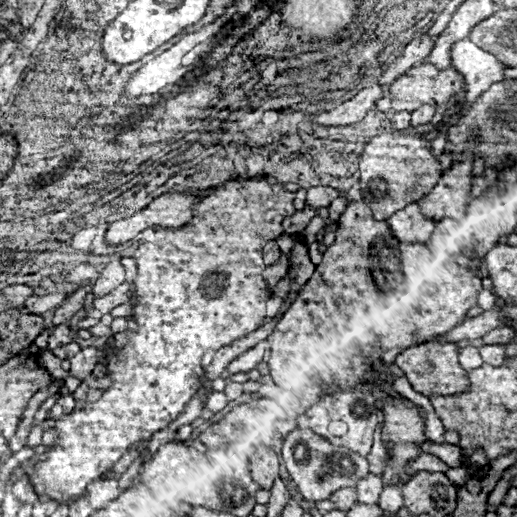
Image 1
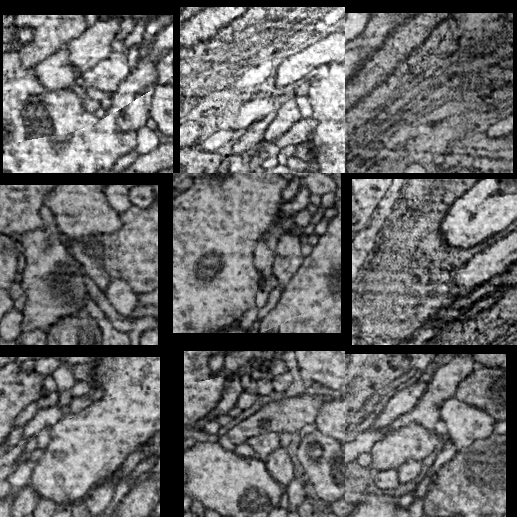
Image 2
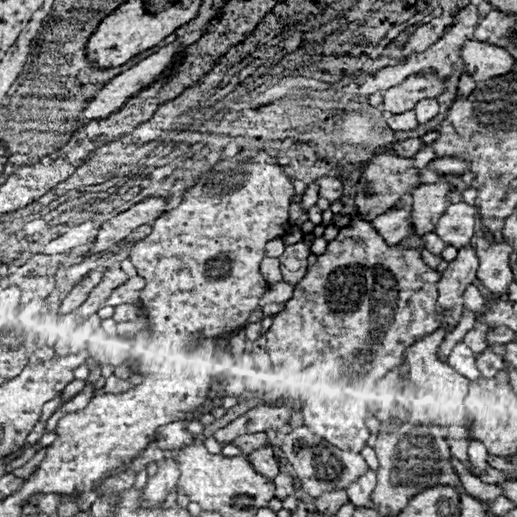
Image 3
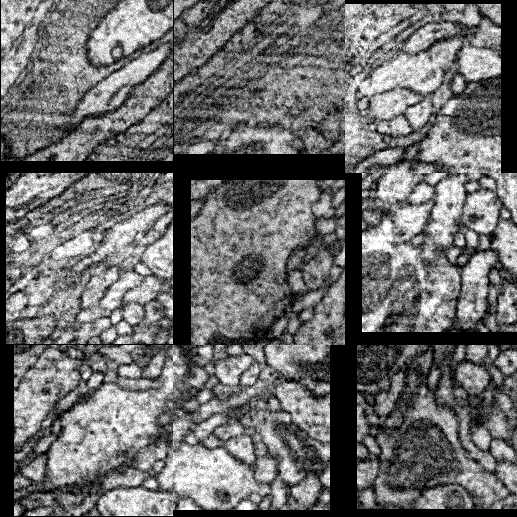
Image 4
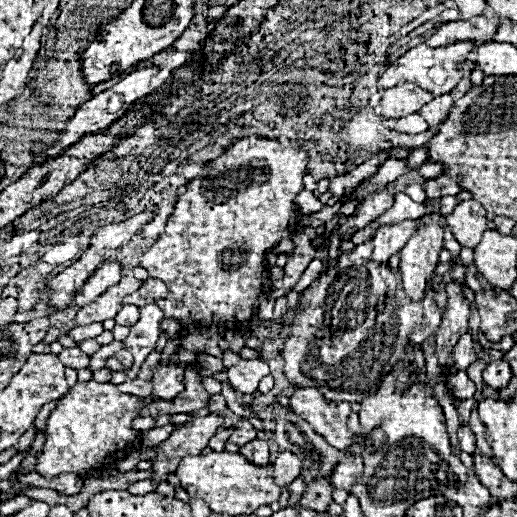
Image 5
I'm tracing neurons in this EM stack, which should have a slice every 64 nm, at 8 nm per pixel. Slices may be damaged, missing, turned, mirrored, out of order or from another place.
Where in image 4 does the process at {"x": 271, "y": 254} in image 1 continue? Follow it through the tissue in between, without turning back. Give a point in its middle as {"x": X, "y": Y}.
{"x": 294, "y": 278}

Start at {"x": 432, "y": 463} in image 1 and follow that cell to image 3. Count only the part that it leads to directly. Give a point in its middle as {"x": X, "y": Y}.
{"x": 473, "y": 514}

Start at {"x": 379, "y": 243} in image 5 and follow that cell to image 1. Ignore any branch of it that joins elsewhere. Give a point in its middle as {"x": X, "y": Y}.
{"x": 411, "y": 226}

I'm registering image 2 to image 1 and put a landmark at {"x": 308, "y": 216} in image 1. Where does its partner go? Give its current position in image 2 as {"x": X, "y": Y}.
{"x": 299, "y": 205}

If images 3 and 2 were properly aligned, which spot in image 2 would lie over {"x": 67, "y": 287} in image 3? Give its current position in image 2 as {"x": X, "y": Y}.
{"x": 244, "y": 127}

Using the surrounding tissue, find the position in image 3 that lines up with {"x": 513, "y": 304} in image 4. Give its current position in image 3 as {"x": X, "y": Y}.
{"x": 489, "y": 316}

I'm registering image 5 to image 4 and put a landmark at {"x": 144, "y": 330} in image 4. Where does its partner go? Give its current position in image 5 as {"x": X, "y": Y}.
{"x": 139, "y": 331}

